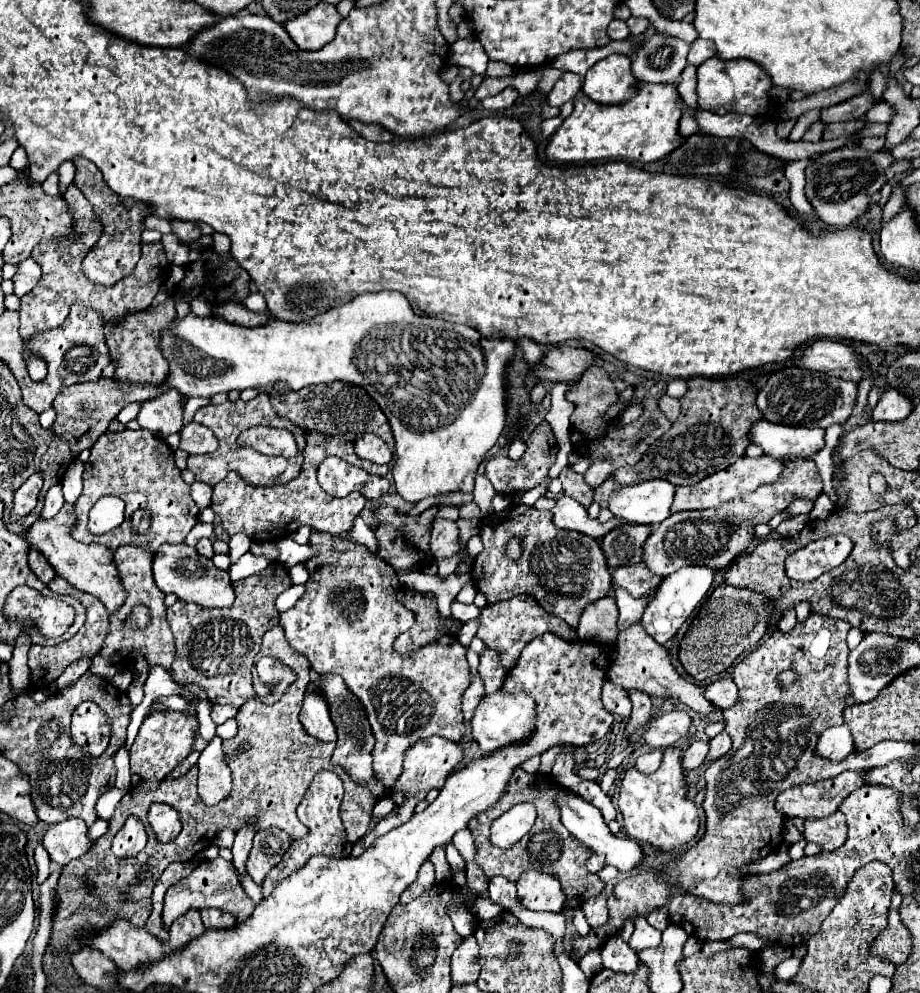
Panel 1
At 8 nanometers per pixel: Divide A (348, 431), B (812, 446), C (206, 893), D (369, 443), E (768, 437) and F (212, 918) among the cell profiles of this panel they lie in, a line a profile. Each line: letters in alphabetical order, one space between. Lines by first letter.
A
B E
C
D
F

